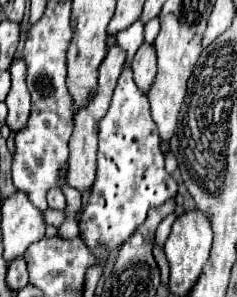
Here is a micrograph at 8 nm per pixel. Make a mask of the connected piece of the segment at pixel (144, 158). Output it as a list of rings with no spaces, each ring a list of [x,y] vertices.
[[[123,68],[117,82],[111,108],[99,124],[99,168],[91,188],[87,206],[79,212],[79,232],[87,248],[93,252],[95,266],[105,264],[115,248],[133,236],[145,222],[147,212],[175,198],[177,182],[165,172],[163,154],[159,150],[157,124],[149,112],[149,100],[137,88],[131,68]]]

